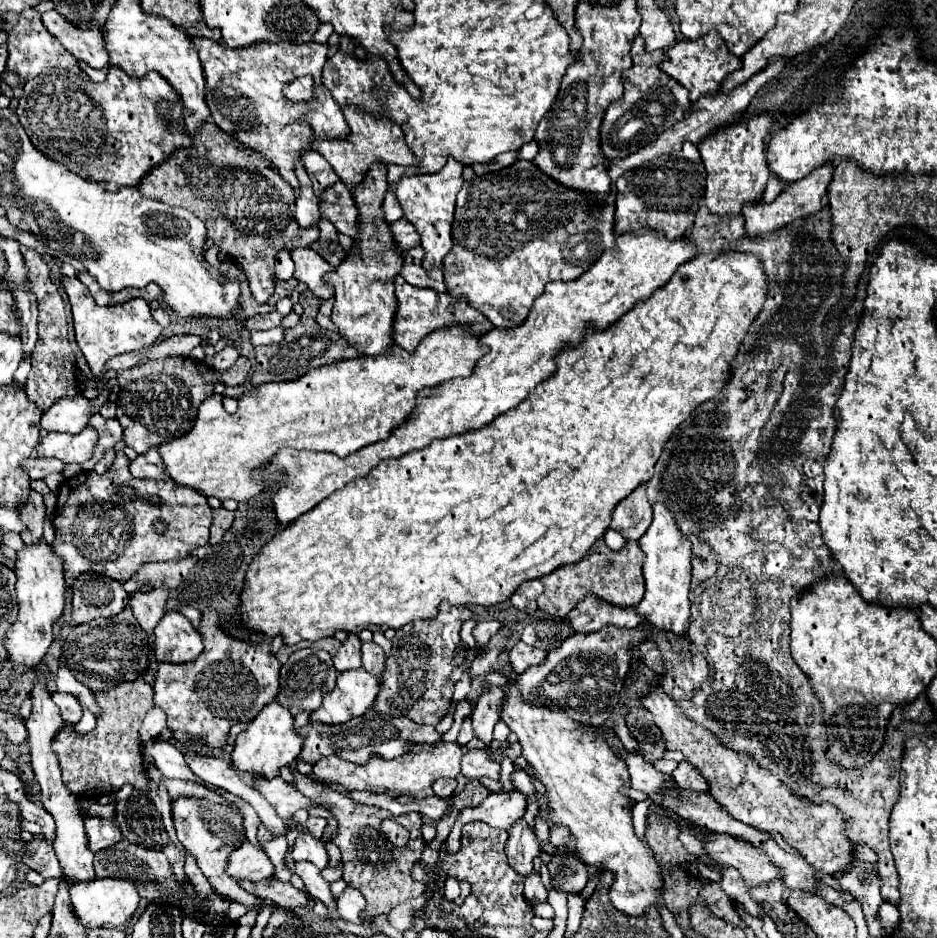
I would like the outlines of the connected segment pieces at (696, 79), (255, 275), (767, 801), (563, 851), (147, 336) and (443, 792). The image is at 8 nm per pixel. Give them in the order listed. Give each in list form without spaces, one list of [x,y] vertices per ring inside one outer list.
[[[715,30],[707,32],[705,36],[701,36],[697,40],[681,40],[677,44],[673,44],[671,48],[665,50],[665,56],[667,58],[661,62],[659,68],[689,90],[691,102],[695,102],[695,98],[699,98],[703,94],[719,92],[725,78],[731,72],[739,70],[739,66],[741,66],[741,58],[737,58],[735,54],[731,54],[727,50],[727,44]]]
[[[205,122],[193,136],[189,148],[175,150],[167,160],[141,178],[137,190],[145,198],[159,200],[167,206],[191,210],[207,226],[205,250],[217,246],[235,264],[239,264],[249,280],[257,302],[265,304],[275,292],[275,254],[279,250],[309,248],[319,238],[319,228],[301,228],[295,222],[295,192],[271,170],[259,154],[245,150],[231,134],[213,122]]]
[[[653,688],[643,698],[643,706],[653,714],[655,724],[661,728],[667,750],[683,752],[685,760],[705,776],[711,796],[733,818],[759,830],[783,834],[789,846],[797,848],[811,866],[823,870],[825,874],[837,874],[849,866],[851,842],[843,834],[843,816],[835,812],[835,806],[827,802],[811,804],[793,796],[773,774],[757,766],[747,756],[727,750],[715,740],[715,736],[711,736],[711,732],[685,718],[685,714],[663,690]]]
[[[569,836],[569,844],[559,846],[551,854],[551,862],[547,864],[547,868],[557,870],[551,876],[551,882],[555,882],[555,886],[561,892],[579,894],[585,888],[585,884],[589,882],[587,864],[583,864],[583,860],[575,856],[575,838],[573,836]]]
[[[63,276],[61,284],[63,284],[63,288],[69,296],[71,308],[73,308],[75,340],[77,340],[77,344],[79,344],[83,356],[87,358],[87,364],[95,376],[101,374],[101,370],[109,358],[123,354],[123,352],[147,348],[159,338],[161,326],[153,320],[151,308],[143,298],[133,298],[129,302],[115,304],[115,306],[99,306],[77,276],[71,276],[71,278]]]
[[[439,778],[435,782],[435,786],[433,786],[435,794],[441,796],[441,798],[451,798],[455,794],[455,788],[457,788],[457,780],[455,778],[449,778],[449,780],[447,778]]]

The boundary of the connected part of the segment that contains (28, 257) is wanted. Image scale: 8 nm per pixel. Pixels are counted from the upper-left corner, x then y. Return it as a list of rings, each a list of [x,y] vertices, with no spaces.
[[[21,246],[21,254],[25,258],[25,264],[29,268],[29,286],[31,292],[37,294],[39,304],[39,340],[31,354],[33,366],[29,372],[29,378],[25,382],[27,398],[39,406],[39,410],[47,410],[57,398],[71,396],[79,392],[79,380],[77,380],[77,366],[75,356],[71,350],[71,344],[67,340],[67,320],[65,320],[65,304],[59,294],[59,288],[49,278],[49,268],[41,260],[41,254],[35,250],[29,250]]]

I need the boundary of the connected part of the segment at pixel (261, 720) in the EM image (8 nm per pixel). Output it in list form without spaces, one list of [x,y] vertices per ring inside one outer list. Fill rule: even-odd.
[[[277,700],[269,702],[255,716],[255,720],[249,722],[249,728],[237,736],[235,748],[231,752],[233,766],[241,772],[263,774],[265,778],[279,776],[279,770],[283,766],[289,766],[299,756],[299,752],[303,748],[303,736],[297,734],[293,724],[295,724],[295,718],[291,716],[291,712],[285,706],[281,706]]]

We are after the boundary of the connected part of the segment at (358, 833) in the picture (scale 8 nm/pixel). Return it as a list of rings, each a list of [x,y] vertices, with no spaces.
[[[291,768],[291,772],[293,772],[295,788],[301,790],[307,798],[317,802],[319,806],[323,806],[325,810],[329,810],[335,816],[335,820],[339,820],[339,828],[337,828],[337,834],[333,836],[333,844],[341,850],[341,856],[343,856],[343,866],[345,866],[343,880],[347,882],[347,886],[353,886],[355,890],[359,890],[367,900],[365,914],[389,914],[391,908],[399,906],[409,898],[421,896],[425,892],[423,882],[417,882],[411,878],[411,866],[421,860],[421,852],[427,846],[421,836],[421,826],[411,828],[411,840],[407,846],[403,848],[391,846],[391,842],[387,842],[387,838],[383,838],[383,832],[379,830],[381,820],[393,818],[391,812],[375,806],[357,804],[349,796],[337,790],[325,788],[323,784],[315,782],[311,776],[297,772],[295,768]]]

